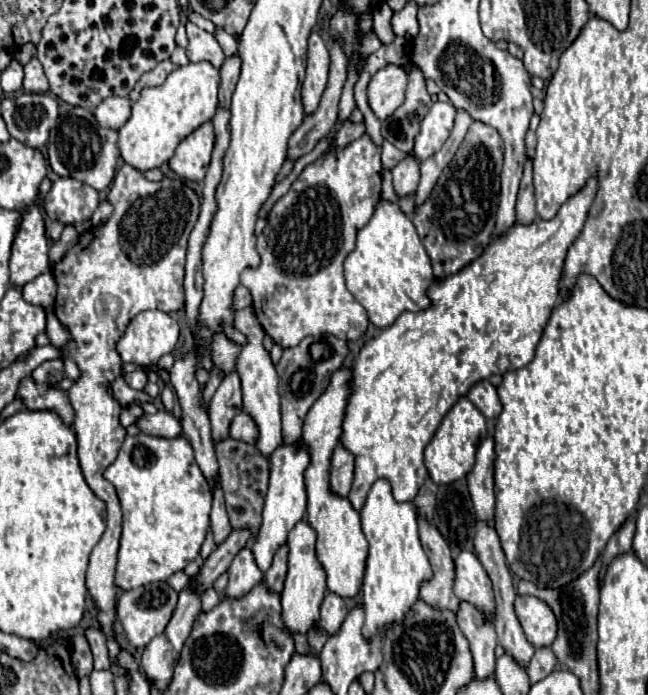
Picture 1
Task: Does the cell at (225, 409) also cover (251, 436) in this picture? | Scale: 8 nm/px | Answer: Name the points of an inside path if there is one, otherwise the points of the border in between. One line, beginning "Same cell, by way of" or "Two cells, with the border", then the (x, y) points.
Two cells, with the border (229, 437), (228, 429), (231, 420), (233, 420), (233, 418), (240, 411), (242, 411)

